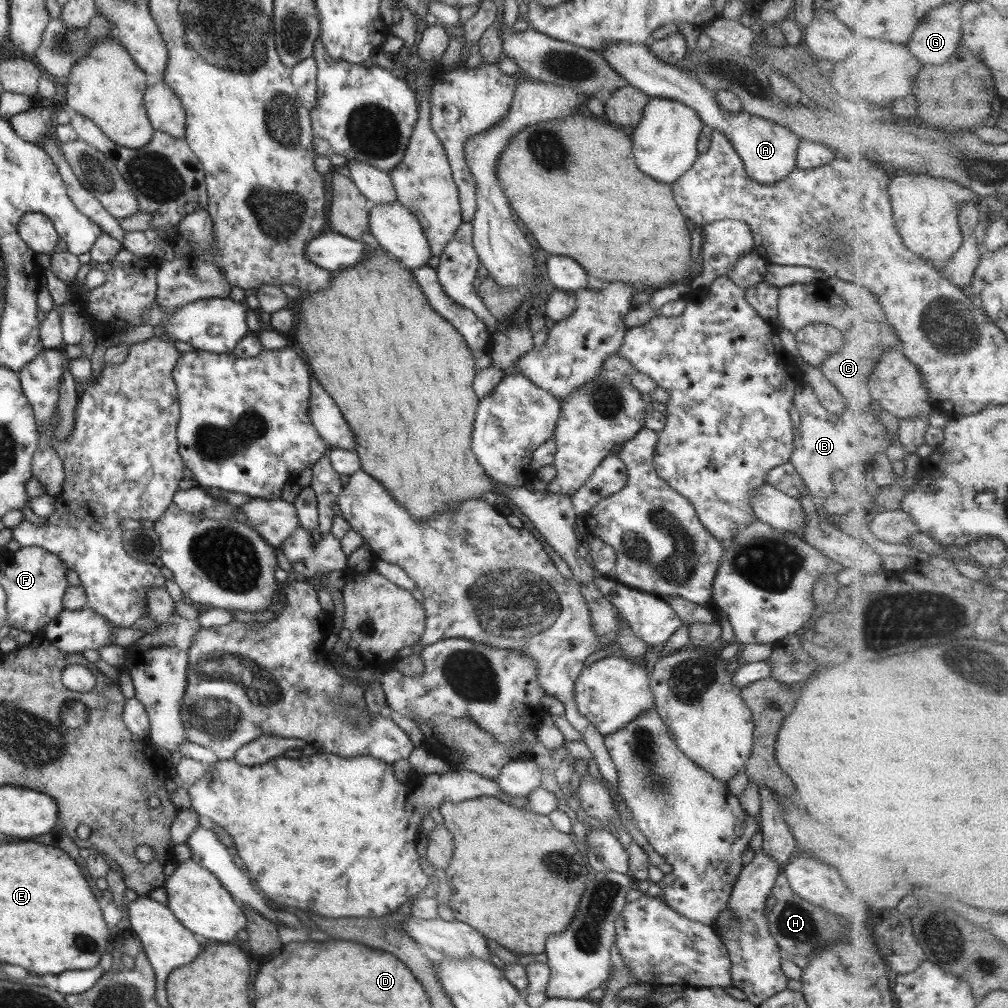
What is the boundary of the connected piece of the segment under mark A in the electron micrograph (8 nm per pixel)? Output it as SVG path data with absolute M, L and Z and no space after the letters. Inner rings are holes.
M625 42L604 44L601 56L628 85L643 94L649 97L668 98L692 108L703 125L709 127L712 132L717 131L725 136L742 161L747 176L757 184L771 186L783 180L795 168L795 151L800 139L796 138L792 131L743 110L727 112L716 101L714 90L708 89L690 74L684 73L679 66L665 64L653 56L647 44Z

